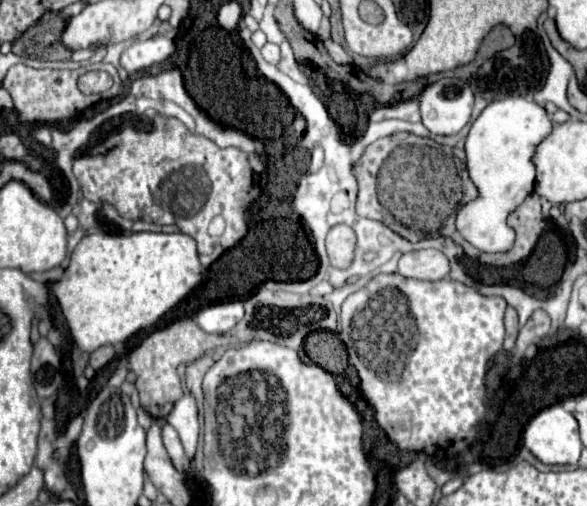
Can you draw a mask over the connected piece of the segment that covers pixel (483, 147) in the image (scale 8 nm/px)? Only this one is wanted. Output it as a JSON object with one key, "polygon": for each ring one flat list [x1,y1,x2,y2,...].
{"polygon":[[510,95,492,101,480,117,470,125,466,137,466,169,480,197,460,207,456,215,458,233,476,249,484,253,506,253,514,245,514,229,508,227,506,217,514,211,534,189,532,155,536,145,548,137,552,121,544,107,522,95]]}

